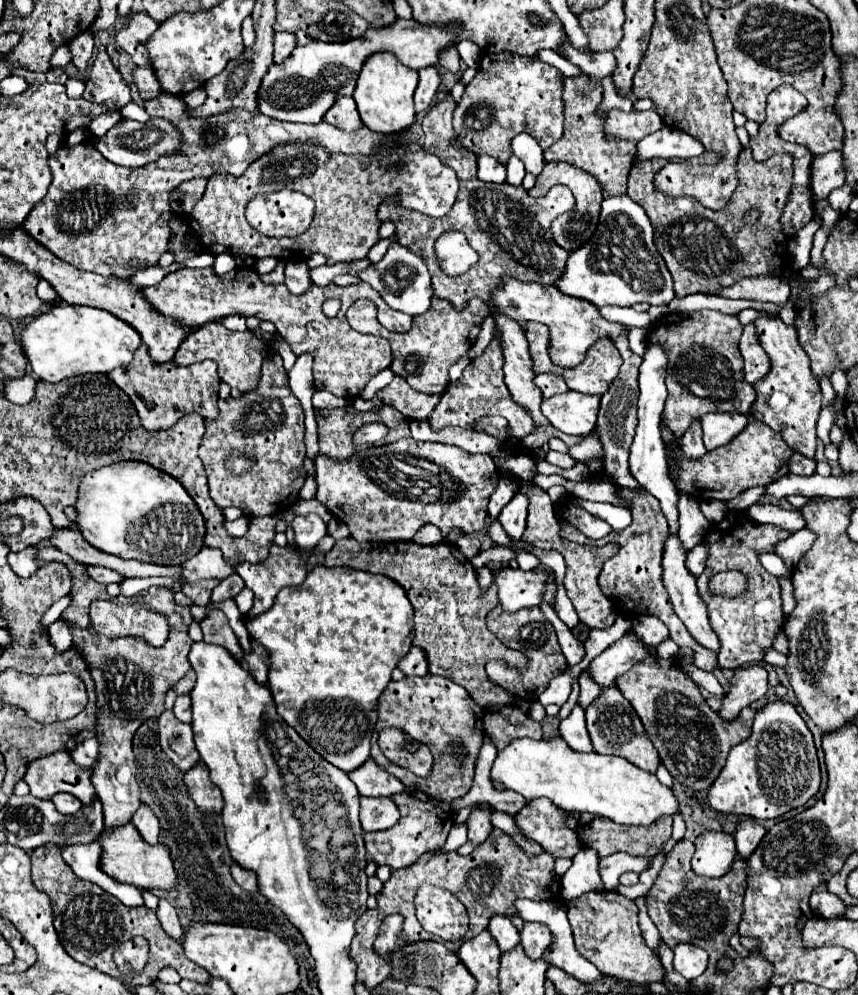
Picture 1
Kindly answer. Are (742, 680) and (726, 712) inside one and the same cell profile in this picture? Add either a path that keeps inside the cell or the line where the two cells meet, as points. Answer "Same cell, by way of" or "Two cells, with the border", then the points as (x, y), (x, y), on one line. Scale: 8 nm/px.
Same cell, by way of (741, 697)

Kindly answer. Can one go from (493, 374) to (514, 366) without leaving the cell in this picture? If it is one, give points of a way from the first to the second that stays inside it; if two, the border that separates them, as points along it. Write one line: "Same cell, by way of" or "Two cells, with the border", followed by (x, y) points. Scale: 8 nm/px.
Two cells, with the border (496, 333), (499, 333), (501, 336), (502, 350), (505, 356), (503, 365), (505, 385), (509, 388), (513, 401), (527, 411), (536, 427)

